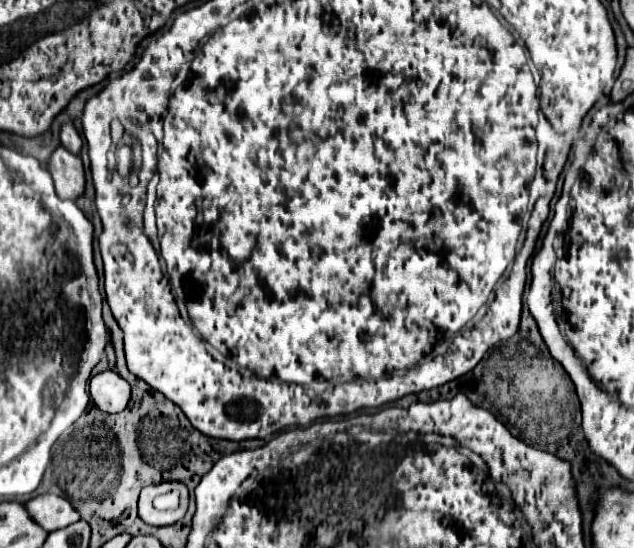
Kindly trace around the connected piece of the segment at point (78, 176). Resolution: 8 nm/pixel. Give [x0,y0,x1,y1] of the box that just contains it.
[48,146,84,200]

